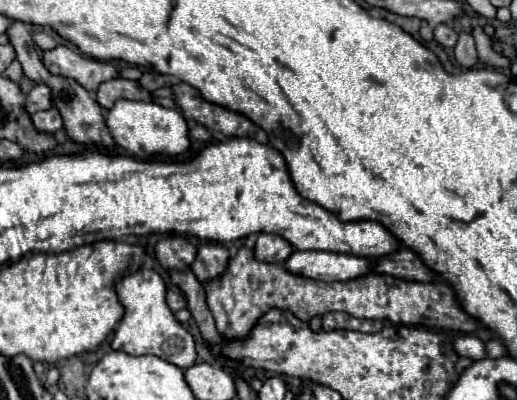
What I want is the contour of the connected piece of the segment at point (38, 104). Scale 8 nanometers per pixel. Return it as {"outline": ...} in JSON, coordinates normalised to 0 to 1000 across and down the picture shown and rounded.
{"outline":[[[75,210],[52,235],[52,280],[56,285],[68,285],[75,275],[95,275],[99,265],[103,265],[103,245],[99,245],[95,215]]]}

